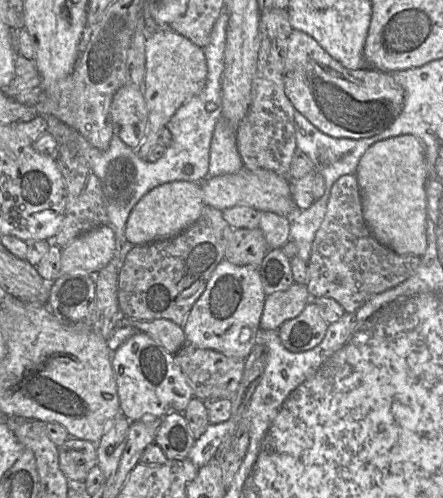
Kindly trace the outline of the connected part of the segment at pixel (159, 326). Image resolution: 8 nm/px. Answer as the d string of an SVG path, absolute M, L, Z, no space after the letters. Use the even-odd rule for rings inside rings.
M123 317L117 329L123 327L132 327L136 332L146 334L172 355L175 355L187 343L183 328L169 320L157 319L144 322Z

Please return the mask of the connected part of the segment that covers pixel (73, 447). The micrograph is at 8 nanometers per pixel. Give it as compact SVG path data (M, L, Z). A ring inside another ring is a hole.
M69 437L58 447L59 468L69 482L84 481L88 472L97 466L94 443Z

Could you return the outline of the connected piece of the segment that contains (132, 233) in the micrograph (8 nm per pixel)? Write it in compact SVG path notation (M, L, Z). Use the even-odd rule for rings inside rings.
M175 181L157 186L133 207L126 222L126 241L141 246L174 238L197 221L203 206L201 183Z

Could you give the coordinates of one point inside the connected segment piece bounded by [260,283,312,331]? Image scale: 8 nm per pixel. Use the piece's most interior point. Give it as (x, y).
(281, 306)

